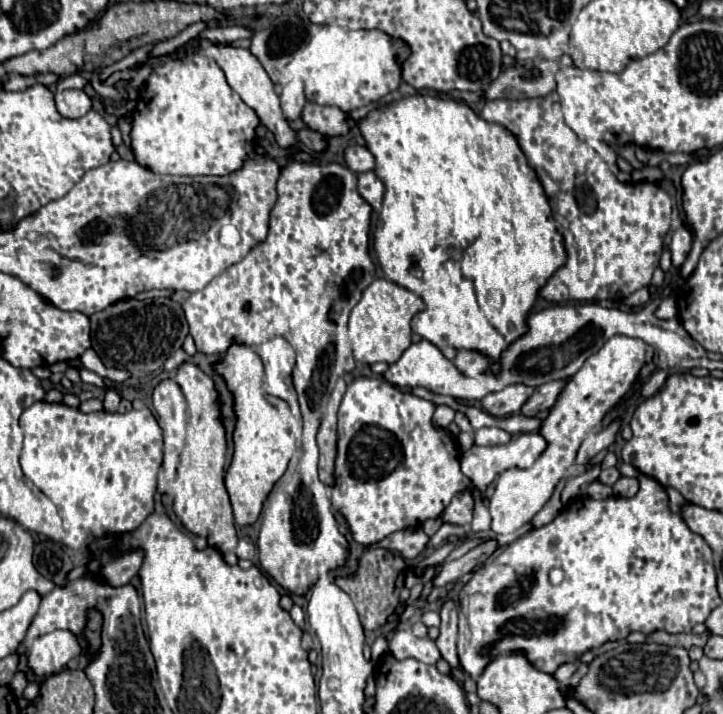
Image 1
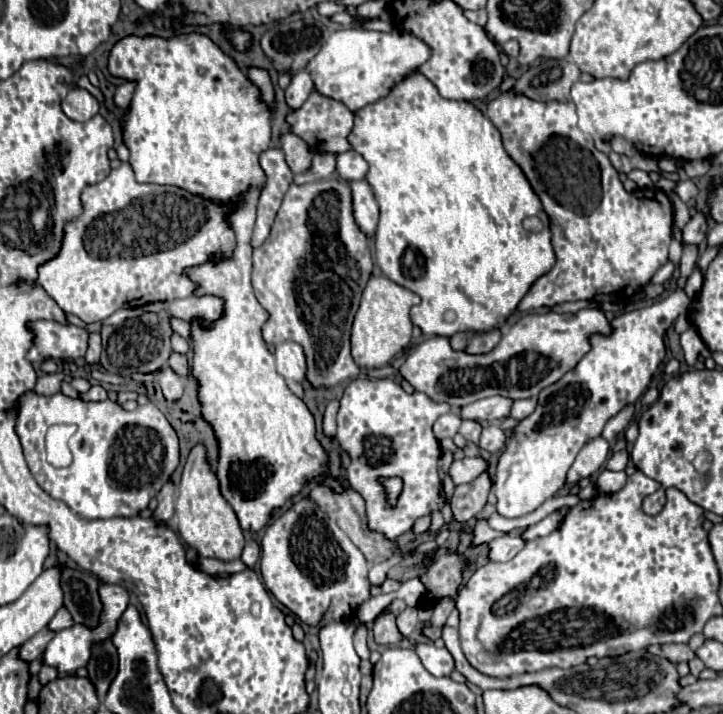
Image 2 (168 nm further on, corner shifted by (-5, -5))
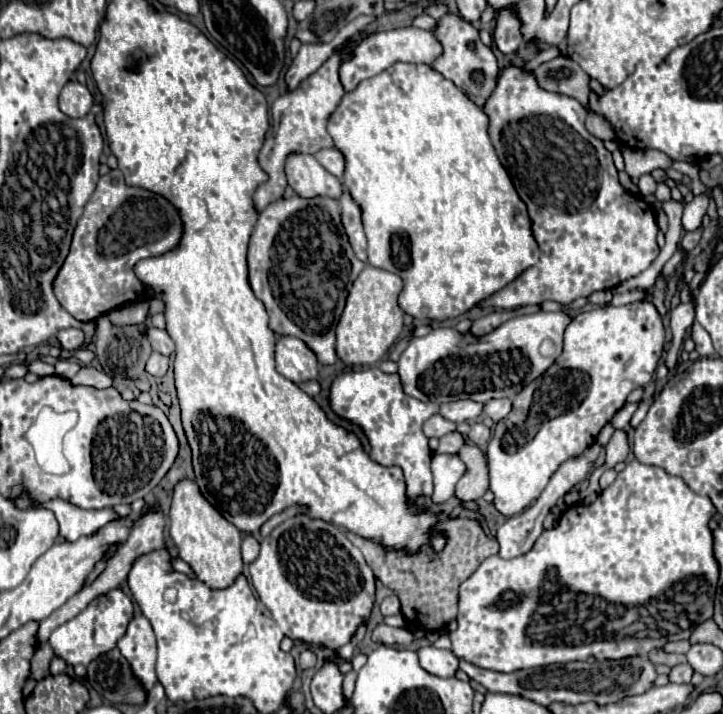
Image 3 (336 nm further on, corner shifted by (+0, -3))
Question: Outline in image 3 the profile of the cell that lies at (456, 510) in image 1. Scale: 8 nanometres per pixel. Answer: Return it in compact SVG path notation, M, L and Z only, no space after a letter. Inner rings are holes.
M465 443L459 449L459 459L465 463L467 471L465 475L459 479L455 495L461 501L477 501L485 495L485 491L489 489L489 481L487 481L487 459L485 453L473 445L473 443Z

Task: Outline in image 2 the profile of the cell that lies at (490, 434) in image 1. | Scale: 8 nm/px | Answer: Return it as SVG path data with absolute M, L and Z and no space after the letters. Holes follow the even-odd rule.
M488 425L482 429L482 435L480 435L480 449L484 451L490 451L490 453L498 453L504 449L506 445L506 435L500 427L496 425Z

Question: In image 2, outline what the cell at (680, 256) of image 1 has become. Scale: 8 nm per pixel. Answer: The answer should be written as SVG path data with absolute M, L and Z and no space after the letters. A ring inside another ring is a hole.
M696 213L682 229L682 245L700 245L706 239L706 231L706 217L702 213Z

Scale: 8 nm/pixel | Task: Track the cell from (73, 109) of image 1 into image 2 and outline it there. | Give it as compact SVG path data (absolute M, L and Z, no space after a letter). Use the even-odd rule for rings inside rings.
M72 89L62 101L62 111L72 121L88 121L98 113L98 101L86 89Z

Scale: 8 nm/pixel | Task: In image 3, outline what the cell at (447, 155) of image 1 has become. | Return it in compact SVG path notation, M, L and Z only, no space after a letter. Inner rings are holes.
M395 63L377 77L365 79L357 85L357 89L347 91L337 105L337 109L329 115L327 131L335 143L335 147L345 157L345 173L343 173L343 185L353 197L353 201L361 209L363 229L367 237L367 255L369 265L391 271L403 279L403 291L399 293L399 307L409 313L415 319L431 321L431 319L451 319L465 311L469 311L475 303L481 299L493 295L495 291L503 289L507 283L511 283L521 271L535 265L539 261L539 247L531 233L531 221L527 215L525 203L515 193L515 187L499 163L495 149L491 145L489 133L487 133L487 115L481 107L477 107L461 89L453 85L453 81L445 79L441 73L437 73L431 65L411 65L411 63Z

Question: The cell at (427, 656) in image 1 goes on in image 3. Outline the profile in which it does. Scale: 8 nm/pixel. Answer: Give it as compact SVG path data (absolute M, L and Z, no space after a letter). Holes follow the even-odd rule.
M433 645L419 649L419 663L425 671L437 677L453 677L459 669L459 659L453 655L453 651L437 649Z

